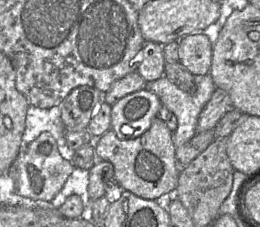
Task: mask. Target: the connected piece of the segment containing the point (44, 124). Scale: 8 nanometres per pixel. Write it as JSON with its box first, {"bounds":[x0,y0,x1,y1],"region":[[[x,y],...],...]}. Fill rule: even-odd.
{"bounds":[20,105,74,162],"region":[[[30,105],[26,115],[26,124],[20,144],[20,152],[23,152],[28,144],[41,133],[48,132],[55,139],[58,151],[62,157],[72,162],[74,150],[67,145],[65,131],[66,128],[61,119],[59,106],[38,108]]]}

